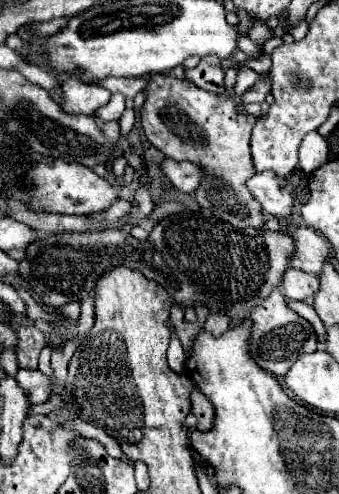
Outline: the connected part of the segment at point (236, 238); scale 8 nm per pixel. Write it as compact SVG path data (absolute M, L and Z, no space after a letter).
M184 211L180 215L168 215L158 221L158 225L150 231L146 241L134 239L124 229L106 229L106 231L94 231L94 233L70 233L70 235L44 235L36 239L26 249L26 259L20 261L20 277L28 283L28 287L40 295L40 299L50 307L62 307L72 301L84 301L84 297L92 295L92 287L96 279L110 267L126 265L130 269L138 269L148 279L160 283L176 301L180 301L184 307L194 305L196 301L202 301L210 307L210 313L222 311L230 319L232 315L246 315L252 319L252 357L254 361L266 369L268 373L282 377L288 371L288 365L296 361L300 351L316 351L316 331L308 321L304 321L300 315L290 311L286 307L286 299L282 295L282 275L288 267L288 253L294 247L292 237L278 231L256 231L252 227L248 229L236 229L234 225L228 225L226 221L220 221L212 215L204 217L204 213L192 213Z

